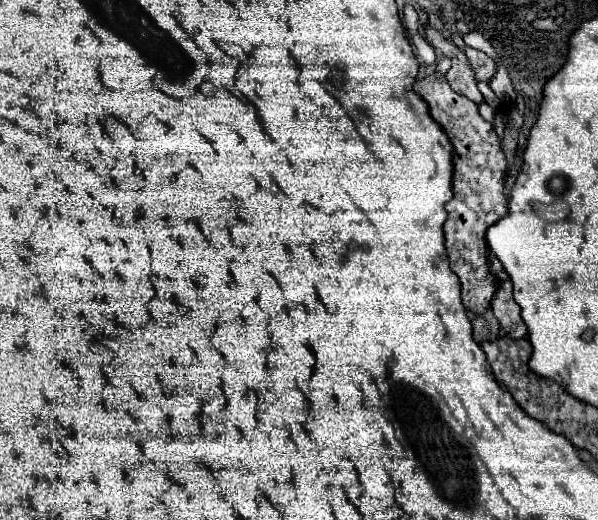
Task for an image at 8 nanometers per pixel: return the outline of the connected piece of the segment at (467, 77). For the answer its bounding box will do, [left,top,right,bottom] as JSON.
[426,26,484,104]

